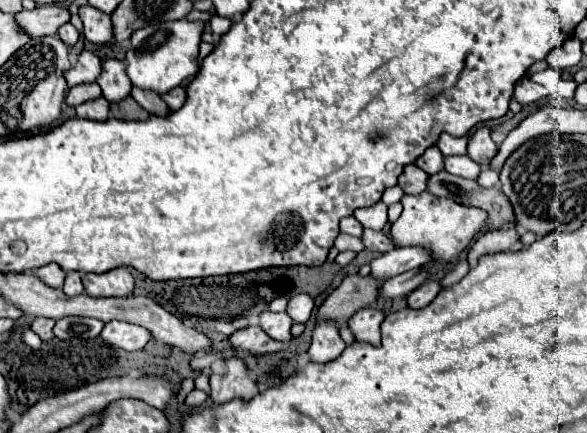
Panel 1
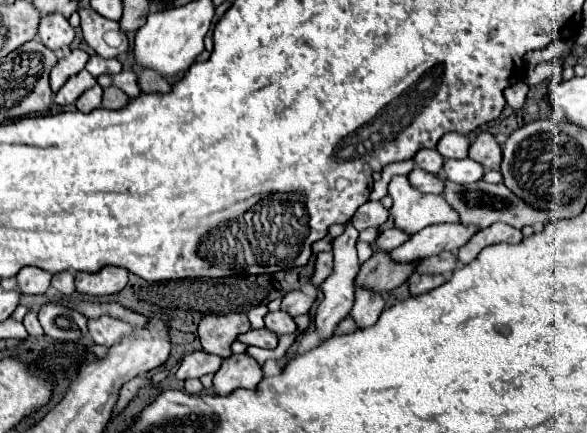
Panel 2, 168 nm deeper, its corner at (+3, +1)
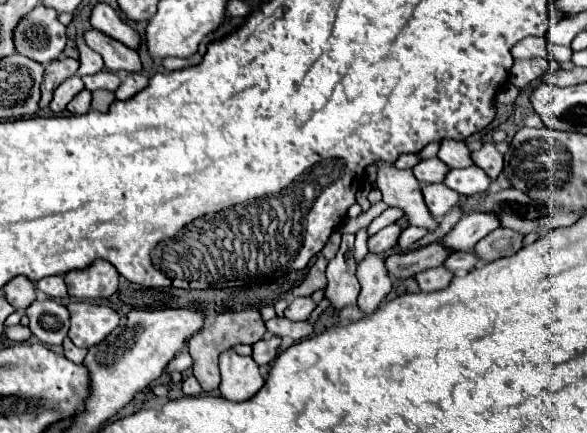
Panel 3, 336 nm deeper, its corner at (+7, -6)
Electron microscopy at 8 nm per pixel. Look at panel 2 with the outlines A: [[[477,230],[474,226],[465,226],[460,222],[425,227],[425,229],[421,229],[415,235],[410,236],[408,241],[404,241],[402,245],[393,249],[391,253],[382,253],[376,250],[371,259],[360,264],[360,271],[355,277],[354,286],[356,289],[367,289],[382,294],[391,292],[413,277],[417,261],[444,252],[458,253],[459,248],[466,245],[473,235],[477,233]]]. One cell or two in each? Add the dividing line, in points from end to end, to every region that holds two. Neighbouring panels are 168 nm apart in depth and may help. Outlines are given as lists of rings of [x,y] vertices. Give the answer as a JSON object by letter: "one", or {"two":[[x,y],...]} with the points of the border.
{"A":{"two":[[389,253],[389,256],[397,262],[415,262]]}}

